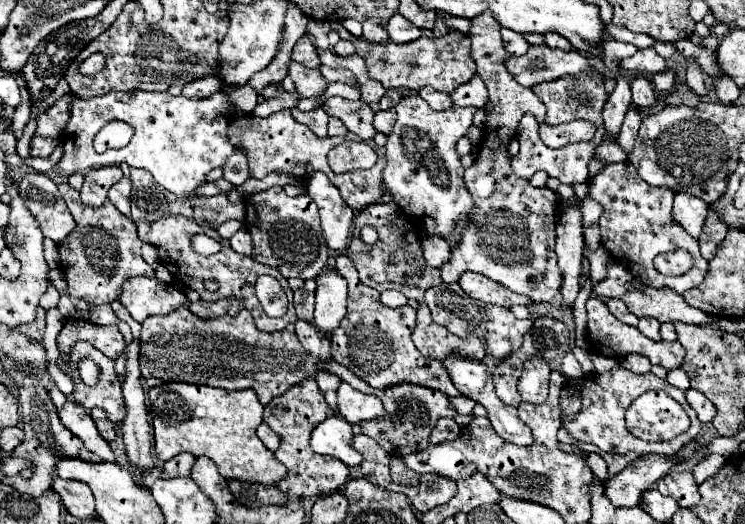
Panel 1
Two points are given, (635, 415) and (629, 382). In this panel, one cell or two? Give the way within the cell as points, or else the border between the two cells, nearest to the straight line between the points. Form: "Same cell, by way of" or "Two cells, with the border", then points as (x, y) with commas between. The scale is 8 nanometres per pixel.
Two cells, with the border (690, 422), (690, 418), (686, 411), (684, 411), (684, 408), (665, 391), (660, 390), (651, 390), (640, 395), (626, 409), (625, 414)

